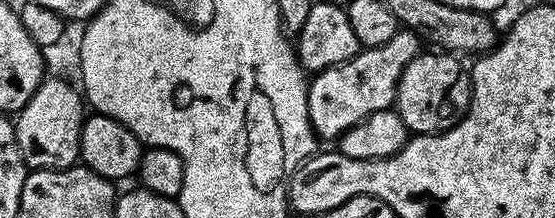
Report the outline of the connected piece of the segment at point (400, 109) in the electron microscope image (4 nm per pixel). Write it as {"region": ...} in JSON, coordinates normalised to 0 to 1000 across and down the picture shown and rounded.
{"region":[[[804,234],[755,239],[726,307],[708,477],[741,615],[795,610],[840,523],[847,482],[847,339],[823,257]]]}

